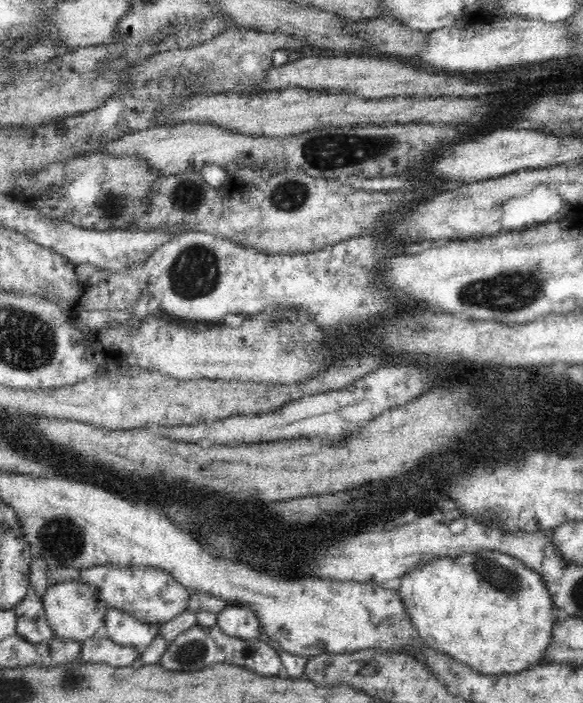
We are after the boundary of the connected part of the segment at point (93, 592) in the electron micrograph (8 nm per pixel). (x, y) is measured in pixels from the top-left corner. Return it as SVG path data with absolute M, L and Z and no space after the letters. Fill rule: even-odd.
M74 579L57 582L46 590L43 596L43 607L48 624L54 636L65 641L83 643L90 637L102 634L105 626L105 614L109 607L99 596L99 591L86 581Z

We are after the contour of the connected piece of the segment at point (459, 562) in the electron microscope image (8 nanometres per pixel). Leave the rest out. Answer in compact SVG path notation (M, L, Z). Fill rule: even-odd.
M478 550L458 558L438 558L401 576L398 593L412 626L425 644L470 666L471 670L490 675L516 674L545 663L543 654L557 622L555 608L541 574L518 558L492 550Z

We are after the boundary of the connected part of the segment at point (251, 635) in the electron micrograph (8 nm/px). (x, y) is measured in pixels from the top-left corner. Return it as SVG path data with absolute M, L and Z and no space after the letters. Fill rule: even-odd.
M230 603L216 614L218 627L224 633L241 639L258 639L261 624L257 614L247 606Z

